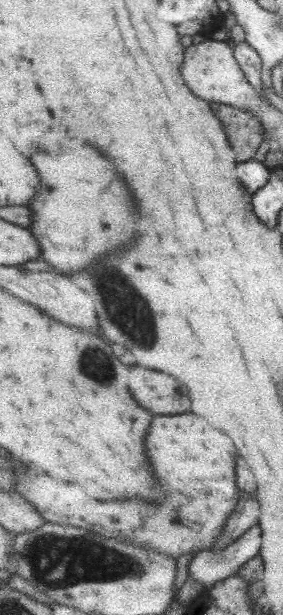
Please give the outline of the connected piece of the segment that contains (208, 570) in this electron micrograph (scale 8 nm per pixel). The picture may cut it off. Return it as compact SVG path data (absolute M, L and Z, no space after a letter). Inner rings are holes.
M252 525L234 542L220 550L199 550L187 564L187 575L203 587L213 585L229 575L259 553L261 529Z

